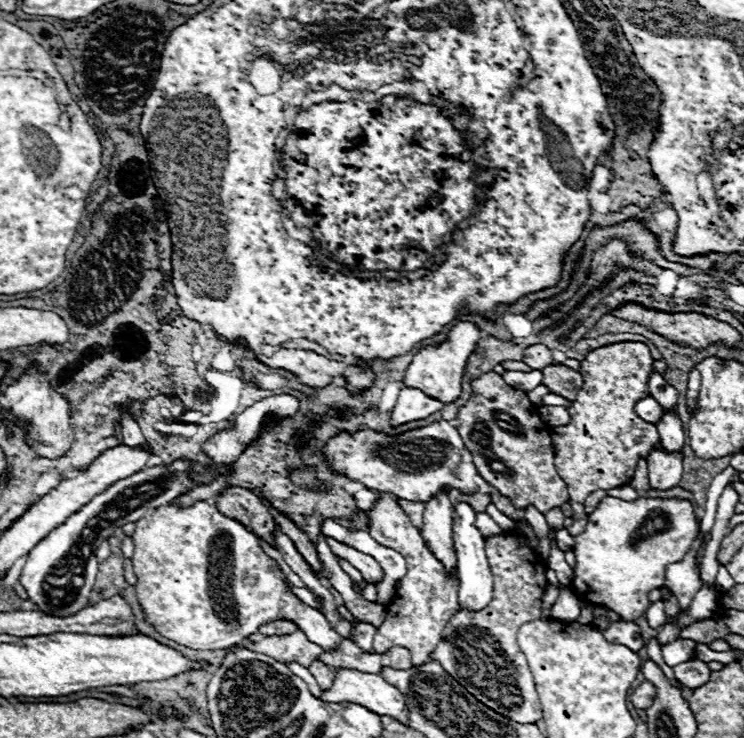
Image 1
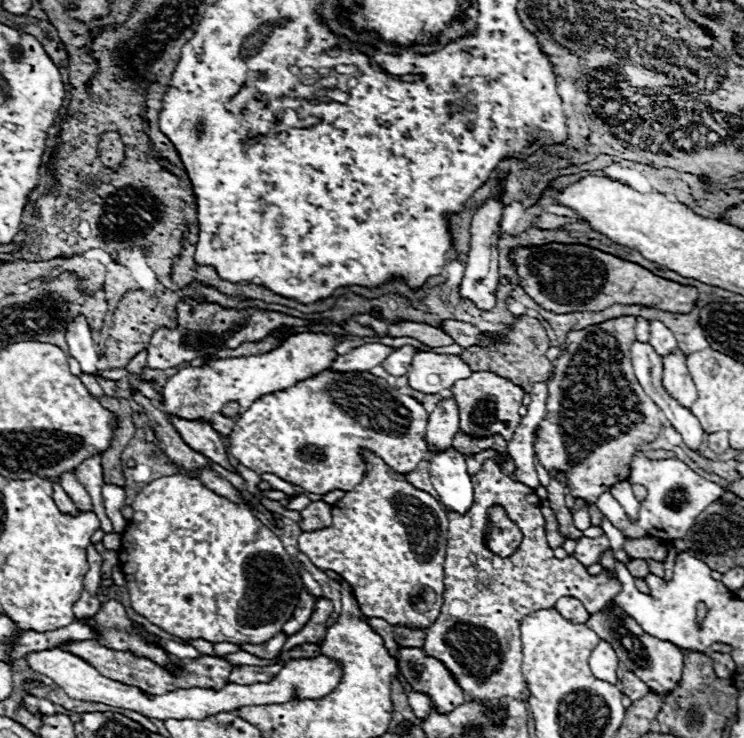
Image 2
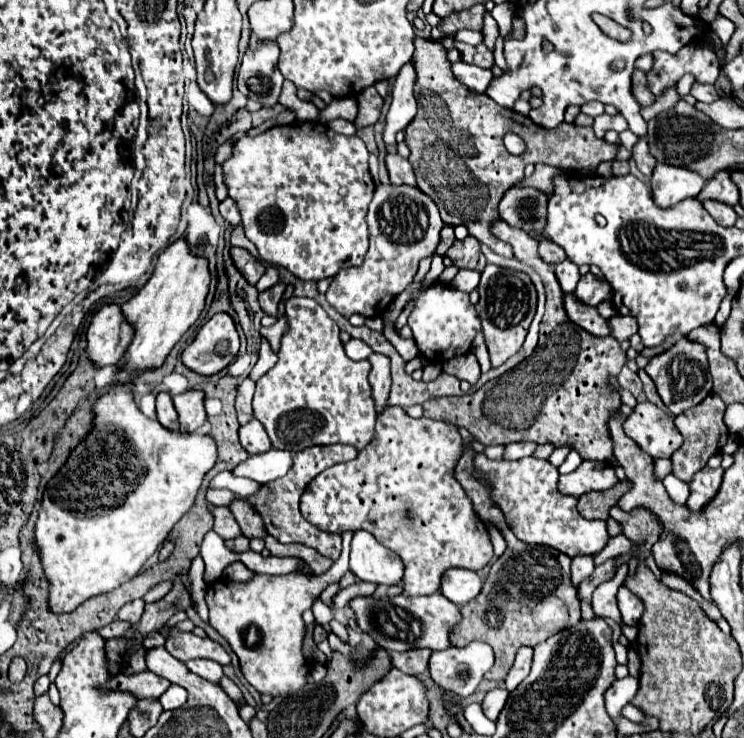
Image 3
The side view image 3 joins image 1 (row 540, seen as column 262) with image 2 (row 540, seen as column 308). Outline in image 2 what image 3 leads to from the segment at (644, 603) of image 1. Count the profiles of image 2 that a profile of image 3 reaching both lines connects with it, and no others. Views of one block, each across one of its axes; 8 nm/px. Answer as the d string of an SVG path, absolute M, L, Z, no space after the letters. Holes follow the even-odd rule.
M636 458L632 462L632 476L636 484L642 484L648 488L648 496L644 502L640 502L640 518L636 524L630 524L626 518L622 506L613 498L609 491L605 492L596 501L596 506L601 512L626 536L626 538L644 538L652 536L664 542L672 542L676 538L684 538L684 534L694 524L694 518L710 506L722 492L722 488L700 474L696 474L692 468L688 468L678 458L666 458L666 460L650 460L650 458ZM600 536L600 538L578 538L576 540L576 552L574 558L580 560L584 566L596 564L600 552L604 552L608 548L608 538Z

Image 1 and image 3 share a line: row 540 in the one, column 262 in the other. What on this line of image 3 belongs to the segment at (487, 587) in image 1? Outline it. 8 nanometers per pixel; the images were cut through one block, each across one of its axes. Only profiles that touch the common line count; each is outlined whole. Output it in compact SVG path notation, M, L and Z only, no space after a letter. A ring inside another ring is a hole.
M268 450L264 454L250 456L242 464L238 464L232 474L250 478L258 484L268 484L280 476L284 476L292 468L292 454L288 450Z

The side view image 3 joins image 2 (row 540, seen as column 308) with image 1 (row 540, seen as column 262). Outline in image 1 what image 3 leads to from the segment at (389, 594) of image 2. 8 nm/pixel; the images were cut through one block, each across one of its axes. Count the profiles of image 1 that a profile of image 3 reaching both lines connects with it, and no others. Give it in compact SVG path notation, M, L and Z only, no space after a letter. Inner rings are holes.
M378 492L380 494L380 500L366 510L366 528L368 528L368 534L382 546L386 548L392 548L396 552L400 552L404 558L406 558L406 564L408 564L408 572L406 576L402 578L402 584L398 586L394 598L386 604L386 620L382 622L382 626L378 628L378 632L374 634L374 650L380 650L380 652L386 652L388 648L392 648L392 644L396 646L404 646L410 650L412 654L412 664L414 666L420 666L426 662L428 654L434 650L434 646L440 642L442 638L442 630L448 622L448 618L460 608L458 604L458 574L454 574L454 578L448 578L446 574L446 568L444 564L430 552L430 548L426 546L420 530L416 526L412 526L410 518L406 516L406 512L398 506L398 498L390 492Z

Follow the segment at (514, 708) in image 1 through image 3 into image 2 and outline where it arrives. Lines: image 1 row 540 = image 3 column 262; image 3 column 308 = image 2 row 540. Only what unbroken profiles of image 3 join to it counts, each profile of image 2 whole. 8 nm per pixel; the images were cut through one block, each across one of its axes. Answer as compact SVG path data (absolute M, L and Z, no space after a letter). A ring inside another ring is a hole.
M484 460L482 468L472 476L474 484L474 504L468 514L452 514L448 512L448 546L446 546L446 562L444 562L444 606L440 612L440 618L426 630L426 642L424 652L428 656L440 658L444 666L456 676L458 684L464 692L470 692L474 698L486 698L486 700L498 700L498 698L514 698L514 696L528 696L524 674L522 674L522 640L520 640L520 622L524 616L536 612L554 608L558 598L570 596L578 598L586 610L592 614L604 606L612 596L616 596L622 590L620 580L614 576L610 578L608 570L604 568L598 576L590 576L582 562L576 562L576 558L566 556L564 560L558 560L552 552L552 548L546 542L546 520L542 516L542 500L538 498L536 490L510 480L502 468L492 460ZM492 504L500 504L506 508L508 516L520 526L524 540L514 556L500 558L494 556L484 546L484 530L488 528L486 510Z

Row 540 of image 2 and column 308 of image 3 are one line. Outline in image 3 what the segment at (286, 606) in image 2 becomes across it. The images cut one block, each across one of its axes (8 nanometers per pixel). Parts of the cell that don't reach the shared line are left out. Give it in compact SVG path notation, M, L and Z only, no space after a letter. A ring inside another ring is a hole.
M294 122L288 126L274 126L258 136L246 136L240 138L234 148L232 148L232 156L224 160L222 170L224 170L224 184L228 188L228 198L232 198L238 206L238 212L242 216L242 226L244 226L244 234L250 242L254 242L260 258L268 264L274 266L282 266L286 270L290 270L298 280L304 282L318 282L322 278L332 278L338 274L340 268L350 268L350 266L358 266L362 264L366 250L368 250L368 224L366 224L366 212L368 212L368 204L372 200L374 194L374 182L368 170L368 150L366 144L358 138L358 136L344 136L338 134L334 130L330 130L326 124L322 122Z

